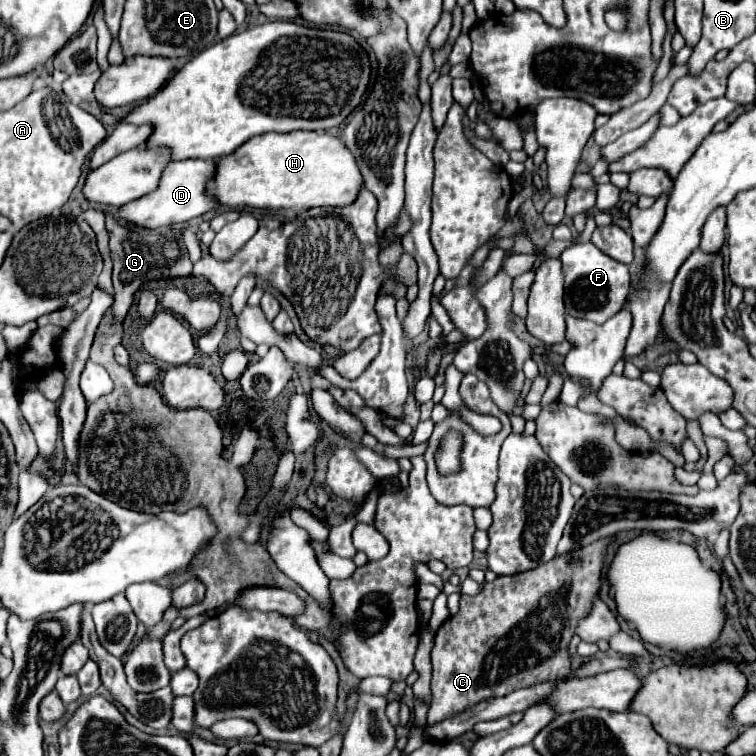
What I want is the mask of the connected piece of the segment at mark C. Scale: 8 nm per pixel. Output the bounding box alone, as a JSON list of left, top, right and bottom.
[427,536,615,724]

